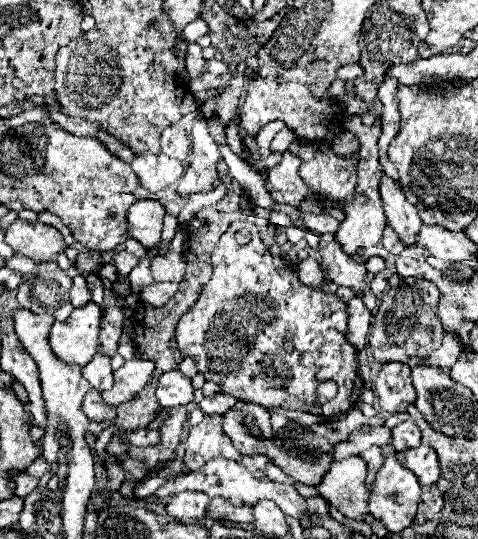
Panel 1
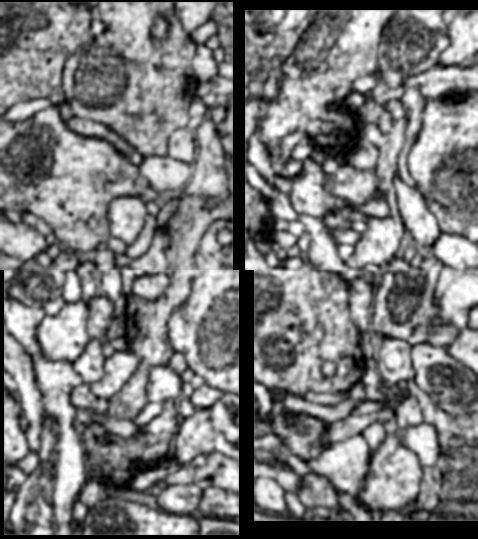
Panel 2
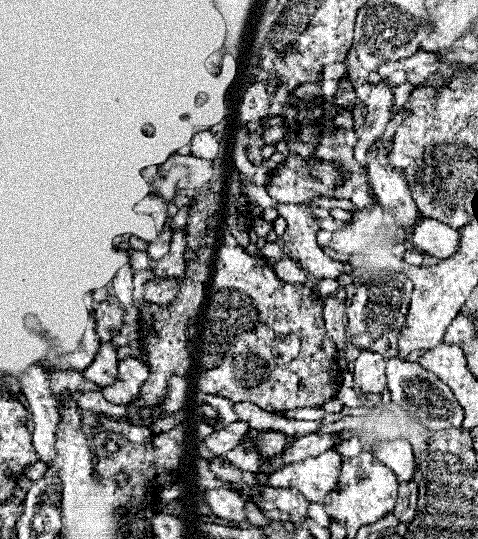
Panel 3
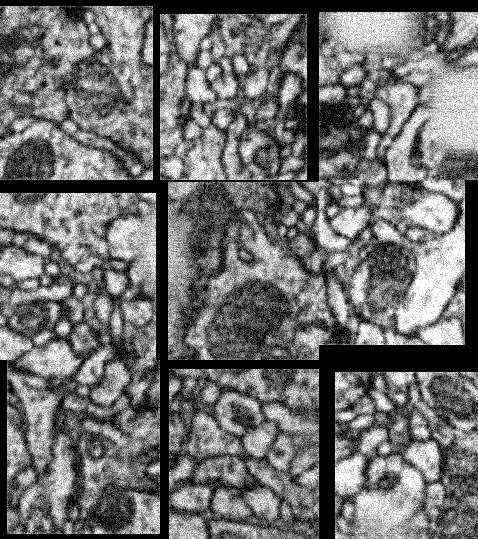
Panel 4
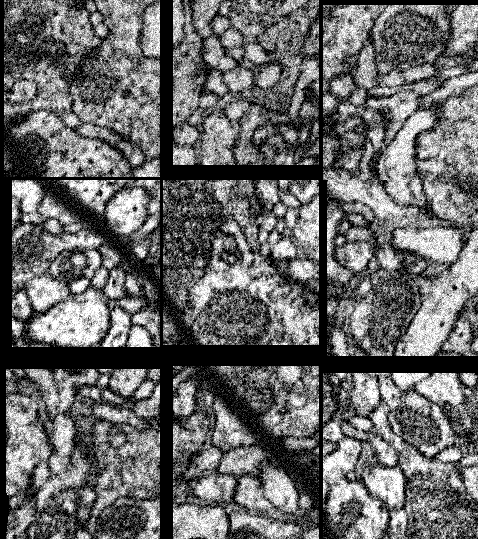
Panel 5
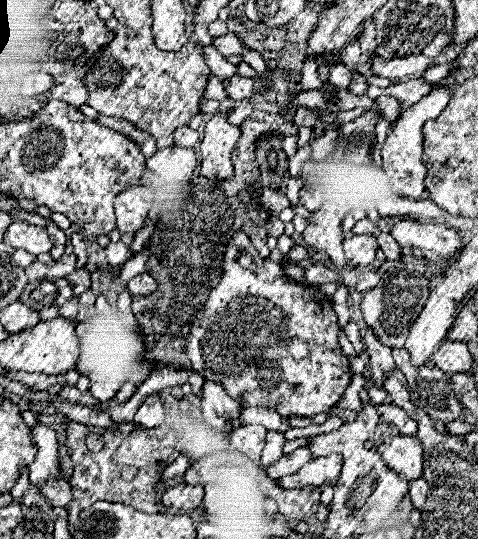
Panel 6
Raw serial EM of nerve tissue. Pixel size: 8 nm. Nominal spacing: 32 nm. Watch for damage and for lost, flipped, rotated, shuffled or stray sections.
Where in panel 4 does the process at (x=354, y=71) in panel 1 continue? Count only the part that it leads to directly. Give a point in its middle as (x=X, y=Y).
(x=353, y=76)

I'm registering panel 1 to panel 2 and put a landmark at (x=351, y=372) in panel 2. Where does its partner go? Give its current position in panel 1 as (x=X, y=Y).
(x=350, y=392)

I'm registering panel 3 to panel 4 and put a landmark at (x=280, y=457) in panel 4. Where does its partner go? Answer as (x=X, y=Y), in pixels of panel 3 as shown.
(x=247, y=455)

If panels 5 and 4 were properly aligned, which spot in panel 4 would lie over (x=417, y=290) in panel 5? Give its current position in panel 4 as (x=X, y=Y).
(x=413, y=256)

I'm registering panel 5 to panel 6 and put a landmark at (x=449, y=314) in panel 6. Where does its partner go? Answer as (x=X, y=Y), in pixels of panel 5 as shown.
(x=442, y=322)

